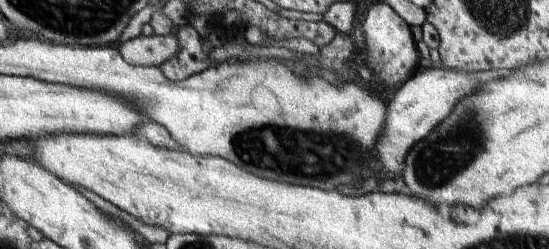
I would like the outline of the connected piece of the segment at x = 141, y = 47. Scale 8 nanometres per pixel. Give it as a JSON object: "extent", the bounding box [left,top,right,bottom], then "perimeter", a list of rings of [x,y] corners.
{"extent":[117,32,181,67],"perimeter":[[[175,32],[152,36],[138,36],[117,44],[117,49],[130,65],[142,67],[159,67],[180,52],[181,42]]]}

